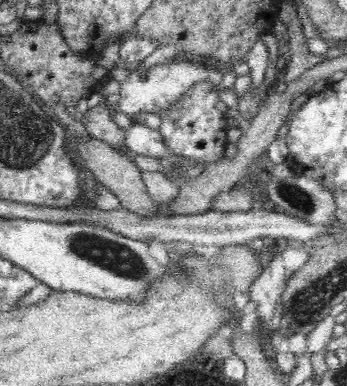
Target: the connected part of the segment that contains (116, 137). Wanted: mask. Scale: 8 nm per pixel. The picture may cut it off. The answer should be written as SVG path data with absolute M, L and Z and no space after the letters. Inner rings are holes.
M105 100L87 112L87 123L85 127L94 139L107 142L113 149L120 152L126 148L126 131L120 129L111 117Z

